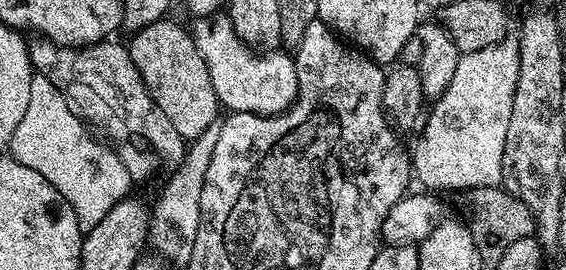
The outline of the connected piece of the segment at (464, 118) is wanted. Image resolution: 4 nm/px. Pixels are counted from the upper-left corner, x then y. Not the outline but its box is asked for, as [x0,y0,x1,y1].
[411,36,521,192]

